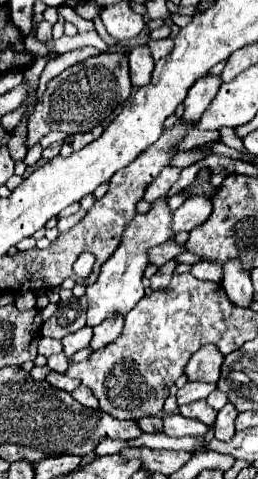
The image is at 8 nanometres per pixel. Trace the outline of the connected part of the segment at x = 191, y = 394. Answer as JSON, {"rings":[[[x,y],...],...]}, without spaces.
{"rings":[[[185,383],[179,391],[177,391],[177,405],[189,405],[193,401],[199,401],[199,399],[207,399],[209,393],[213,393],[217,389],[217,385],[211,385],[211,383]]]}

